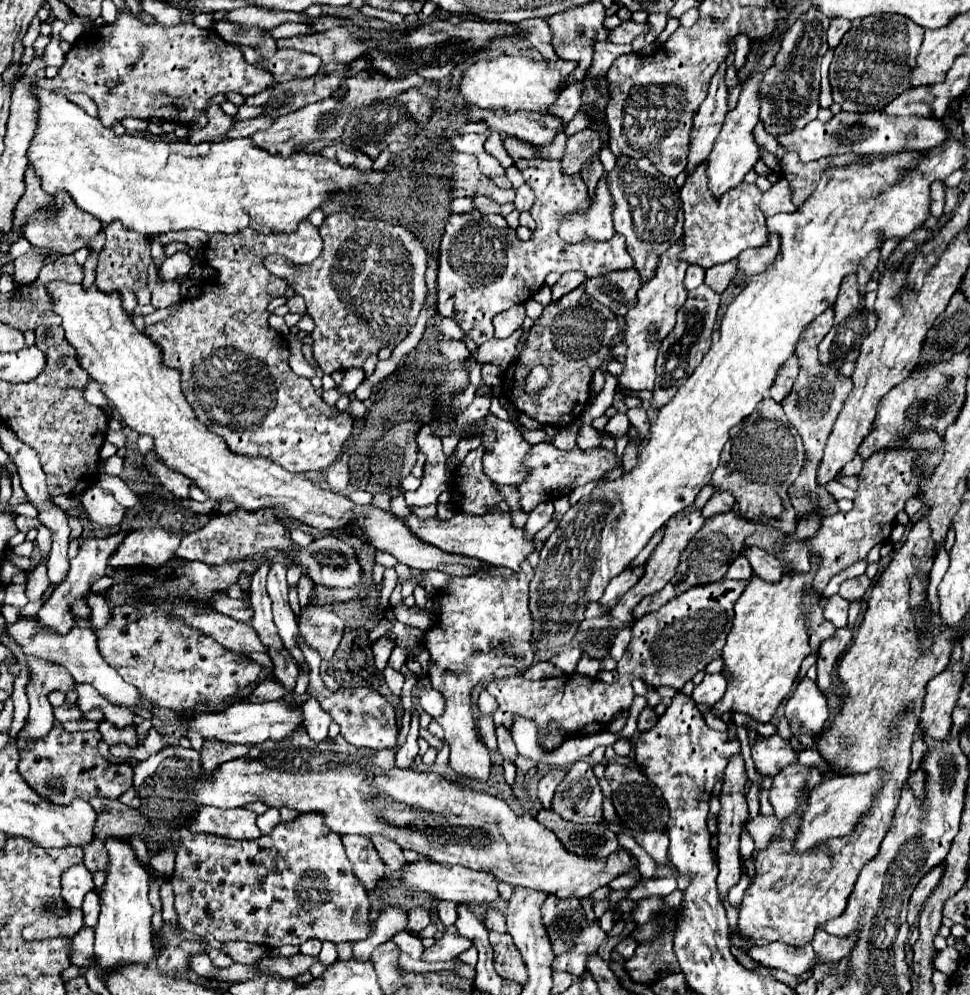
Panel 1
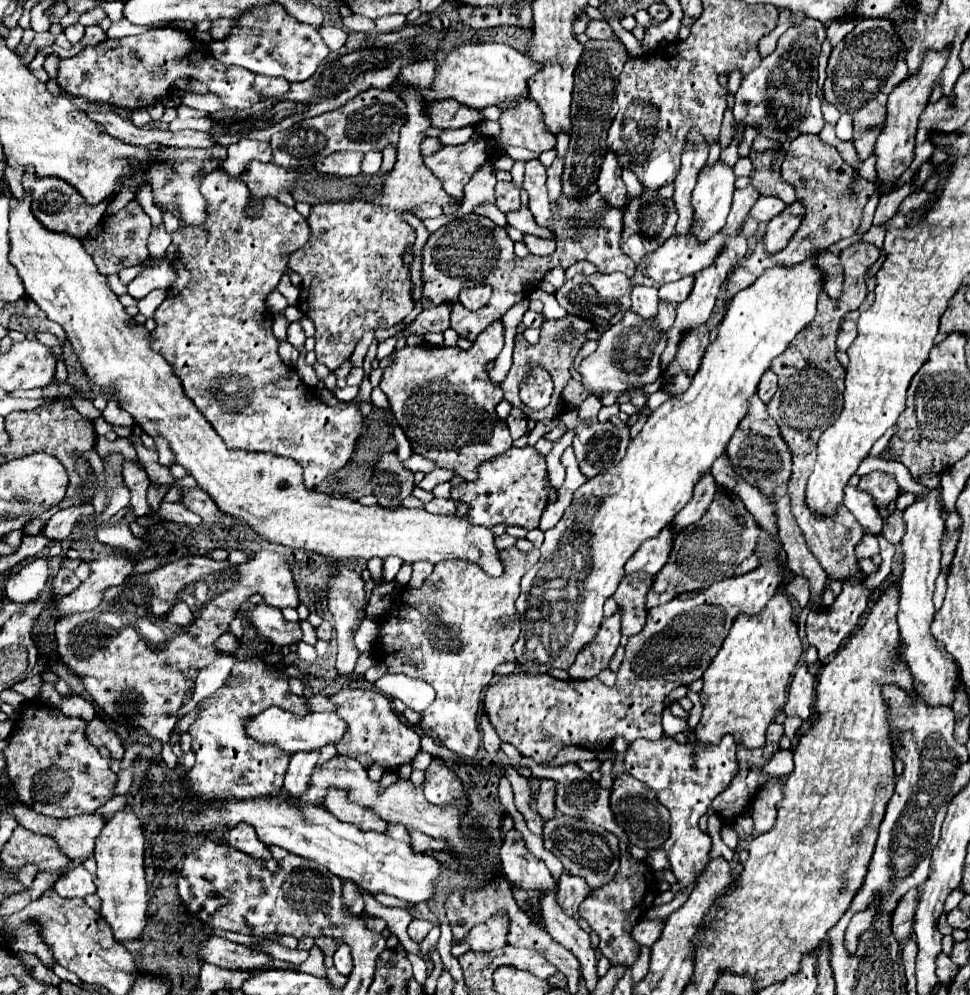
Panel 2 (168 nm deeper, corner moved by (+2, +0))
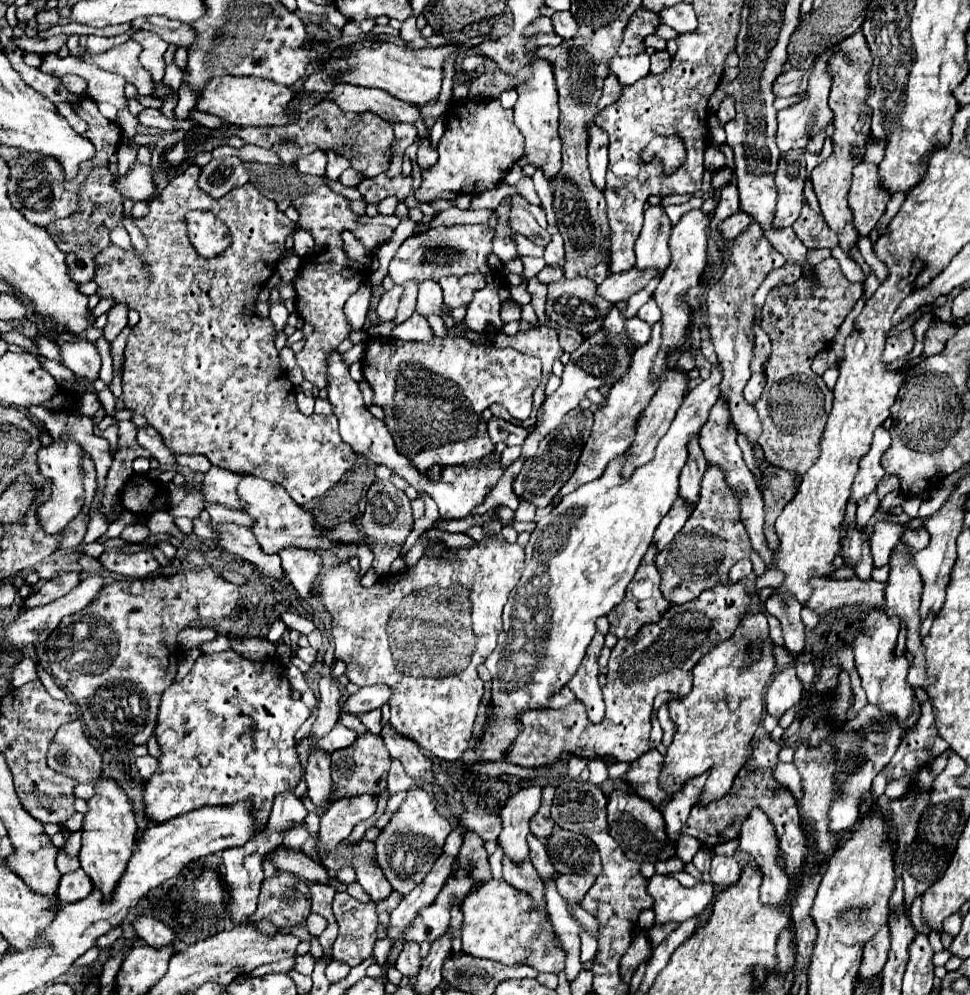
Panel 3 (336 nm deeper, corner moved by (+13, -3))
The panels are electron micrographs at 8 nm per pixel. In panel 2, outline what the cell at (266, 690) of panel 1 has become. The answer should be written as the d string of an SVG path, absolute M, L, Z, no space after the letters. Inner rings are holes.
M314 695L310 699L306 699L310 703L310 709L312 711L336 711L334 709L334 703L328 699L328 697L322 697L322 695Z

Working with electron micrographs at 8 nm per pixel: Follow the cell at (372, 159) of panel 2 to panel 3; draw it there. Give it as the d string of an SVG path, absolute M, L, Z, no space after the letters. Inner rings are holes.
M327 152L327 156L329 156L329 164L327 164L327 178L329 180L339 180L339 176L347 170L347 168L351 168L351 164L349 164L349 160L347 158L343 158L341 154L337 154L337 152Z

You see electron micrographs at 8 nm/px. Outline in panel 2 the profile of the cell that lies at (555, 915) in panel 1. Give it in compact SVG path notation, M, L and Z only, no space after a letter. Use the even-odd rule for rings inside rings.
M562 873L558 883L558 903L568 915L576 915L578 905L590 895L592 887L582 881L582 877L574 877L568 873Z

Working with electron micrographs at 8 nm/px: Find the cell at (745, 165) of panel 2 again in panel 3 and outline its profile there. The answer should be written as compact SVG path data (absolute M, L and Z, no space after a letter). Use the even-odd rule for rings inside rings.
M719 168L719 170L715 170L713 172L713 178L711 178L711 186L713 188L721 188L723 184L727 184L727 182L731 182L731 176L733 176L733 172L731 172L731 168Z

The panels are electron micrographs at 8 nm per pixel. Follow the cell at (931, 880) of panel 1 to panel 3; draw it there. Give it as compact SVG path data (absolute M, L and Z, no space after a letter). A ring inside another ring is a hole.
M885 924L863 948L863 962L859 968L859 978L873 978L875 974L879 974L887 962L891 950L891 934L889 934L889 926Z

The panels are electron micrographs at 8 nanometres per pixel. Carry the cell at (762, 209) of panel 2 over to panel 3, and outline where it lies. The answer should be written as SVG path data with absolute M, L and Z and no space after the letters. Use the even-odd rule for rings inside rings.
M737 212L735 216L731 216L731 220L727 220L727 224L723 224L723 236L727 236L729 240L733 240L733 238L737 238L743 230L747 230L751 222L753 222L751 214L747 214L747 212Z

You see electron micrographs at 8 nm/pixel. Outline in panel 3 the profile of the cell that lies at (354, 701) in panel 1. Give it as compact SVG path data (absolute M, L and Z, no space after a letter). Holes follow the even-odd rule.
M369 730L363 732L363 734L357 734L355 742L349 748L335 750L331 754L331 760L333 760L331 776L339 784L333 800L343 798L343 796L357 796L357 794L379 796L381 792L387 790L387 774L389 774L389 768L391 768L391 756L389 756L389 752L383 744L381 734L373 734Z

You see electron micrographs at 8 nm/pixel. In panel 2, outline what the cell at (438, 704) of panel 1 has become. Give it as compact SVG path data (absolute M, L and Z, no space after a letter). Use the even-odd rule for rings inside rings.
M384 675L374 683L374 687L378 693L400 699L404 705L412 707L418 713L424 711L436 697L434 689L426 681L412 679L408 675Z

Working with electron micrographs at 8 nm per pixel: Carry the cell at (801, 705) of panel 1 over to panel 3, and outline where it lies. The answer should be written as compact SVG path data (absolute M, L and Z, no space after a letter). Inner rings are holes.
M789 666L781 670L771 682L765 696L765 708L771 716L781 718L787 710L797 706L801 698L803 698L803 682L797 678L795 668Z

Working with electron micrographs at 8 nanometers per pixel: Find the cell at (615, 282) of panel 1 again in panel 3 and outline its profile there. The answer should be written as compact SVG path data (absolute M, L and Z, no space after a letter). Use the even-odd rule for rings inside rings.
M583 276L573 278L573 280L561 278L559 282L549 284L545 314L547 314L547 318L557 320L565 328L573 328L577 332L583 332L585 336L587 334L595 334L595 332L601 330L603 320L609 314L609 310L611 310L611 302L603 300L597 294L597 284L591 282L591 280L587 280L587 278L583 278Z

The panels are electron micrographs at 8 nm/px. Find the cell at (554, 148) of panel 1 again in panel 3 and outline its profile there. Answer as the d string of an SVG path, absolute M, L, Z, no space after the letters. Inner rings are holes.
M461 100L457 104L451 104L449 108L449 116L447 116L447 130L439 140L439 160L435 166L421 170L421 186L415 192L415 198L419 202L431 202L435 198L439 198L439 194L443 192L455 192L455 194L471 194L471 186L477 186L475 192L485 190L485 188L495 188L499 184L499 180L503 180L503 176L507 174L507 170L519 162L525 154L523 148L523 134L519 132L519 128L515 128L513 122L513 110L505 110L501 106L499 100Z

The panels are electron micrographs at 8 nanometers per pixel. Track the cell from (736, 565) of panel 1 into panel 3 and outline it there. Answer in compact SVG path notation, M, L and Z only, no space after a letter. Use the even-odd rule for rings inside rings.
M743 558L743 560L739 560L733 568L731 568L731 572L729 572L729 580L731 582L739 582L739 580L743 580L745 576L749 576L751 574L751 560L749 558Z

